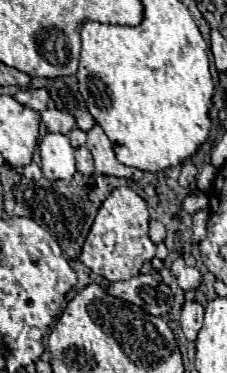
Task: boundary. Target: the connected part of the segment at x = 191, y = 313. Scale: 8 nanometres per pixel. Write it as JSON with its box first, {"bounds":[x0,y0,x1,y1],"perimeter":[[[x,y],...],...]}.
{"bounds":[181,301,203,341],"perimeter":[[[187,301],[181,307],[181,329],[189,341],[195,341],[203,325],[203,305],[199,301]]]}

